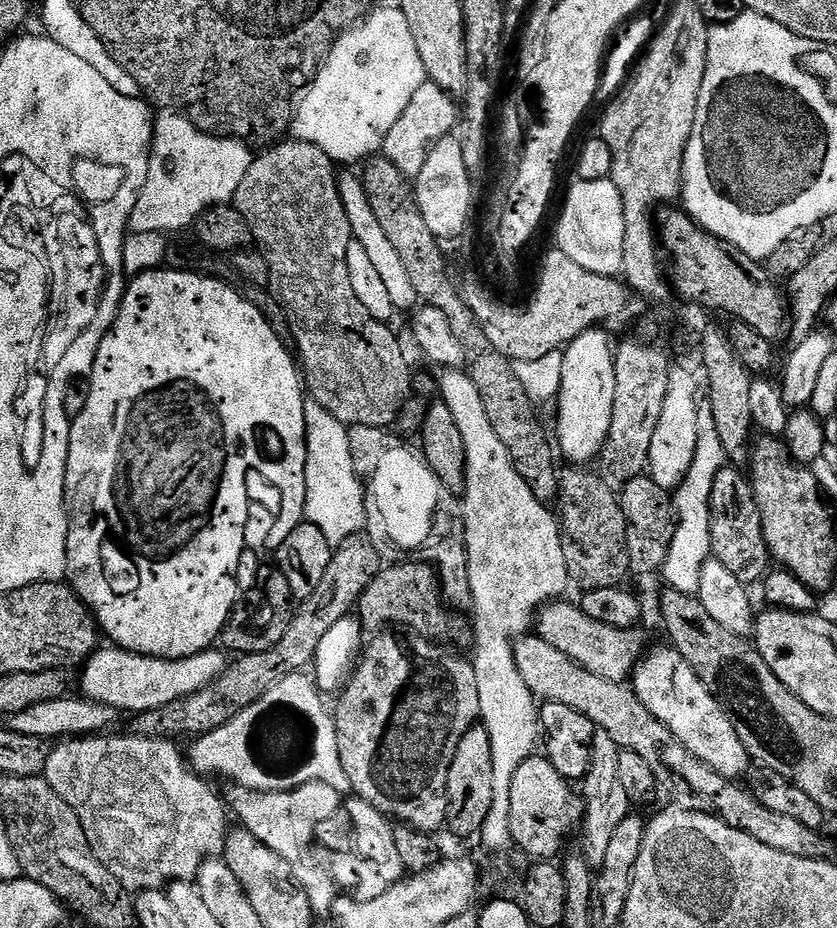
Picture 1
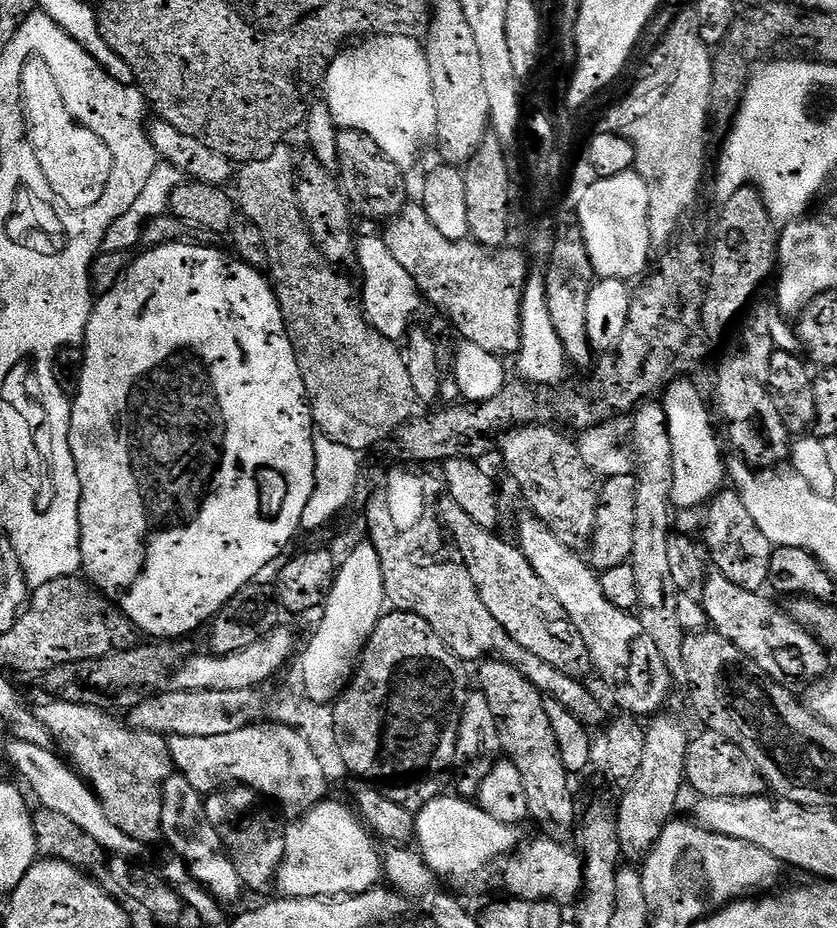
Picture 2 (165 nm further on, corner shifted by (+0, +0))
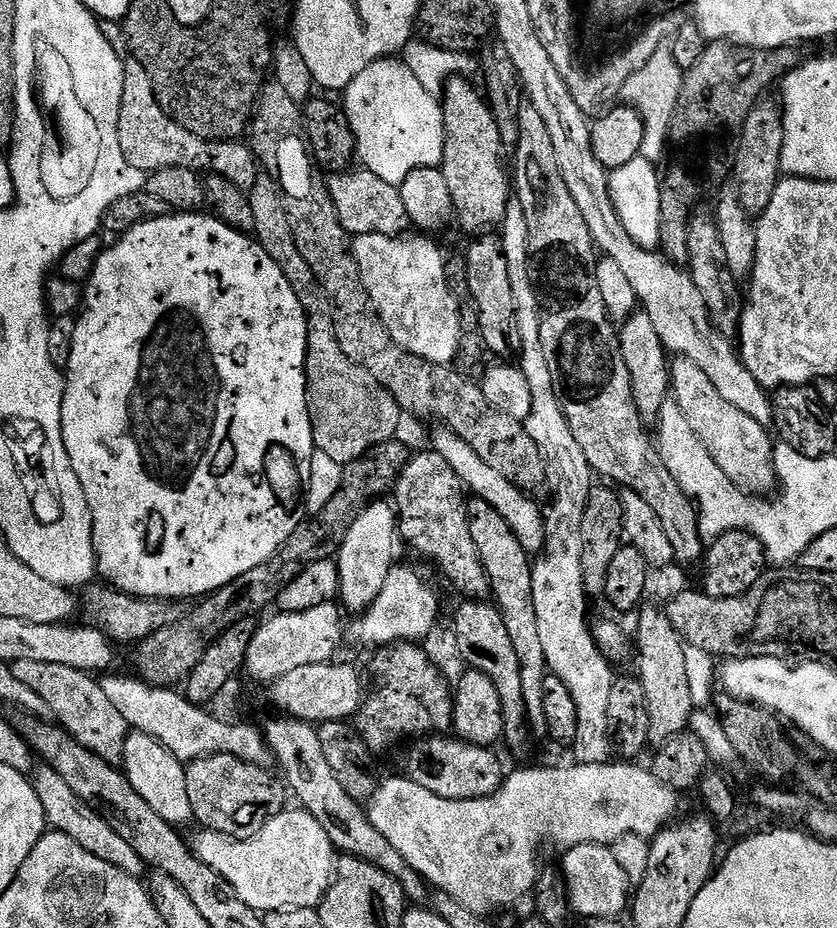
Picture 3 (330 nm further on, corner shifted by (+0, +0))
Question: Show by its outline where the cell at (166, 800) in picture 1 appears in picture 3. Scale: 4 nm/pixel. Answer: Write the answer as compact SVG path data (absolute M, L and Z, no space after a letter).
M11 661L14 678L26 682L30 690L37 692L46 702L55 723L65 728L86 750L98 754L107 764L119 765L124 758L124 743L129 734L126 719L118 714L102 690L101 681L87 672L79 672L70 666L54 666L54 662Z

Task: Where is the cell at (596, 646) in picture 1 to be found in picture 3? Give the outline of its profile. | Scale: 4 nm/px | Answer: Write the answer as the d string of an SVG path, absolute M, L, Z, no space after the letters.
M425 450L409 459L396 480L394 511L398 517L398 536L436 564L452 579L452 584L464 598L484 598L489 595L488 575L480 565L480 555L470 538L466 489L450 462L442 454Z

